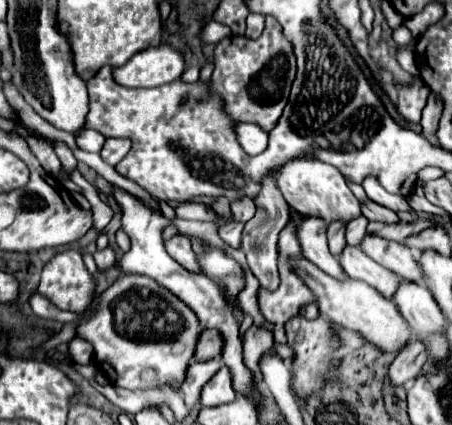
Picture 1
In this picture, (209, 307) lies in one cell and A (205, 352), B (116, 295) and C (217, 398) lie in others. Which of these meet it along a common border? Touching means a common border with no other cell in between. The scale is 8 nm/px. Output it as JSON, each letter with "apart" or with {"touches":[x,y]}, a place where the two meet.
{"A":{"touches":[221,335]},"B":{"touches":[171,293]},"C":{"touches":[230,378]}}

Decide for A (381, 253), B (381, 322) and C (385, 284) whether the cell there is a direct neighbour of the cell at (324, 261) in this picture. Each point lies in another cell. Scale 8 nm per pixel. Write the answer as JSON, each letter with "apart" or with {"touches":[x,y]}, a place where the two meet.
{"A":"apart","B":{"touches":[321,269]},"C":{"touches":[340,266]}}

